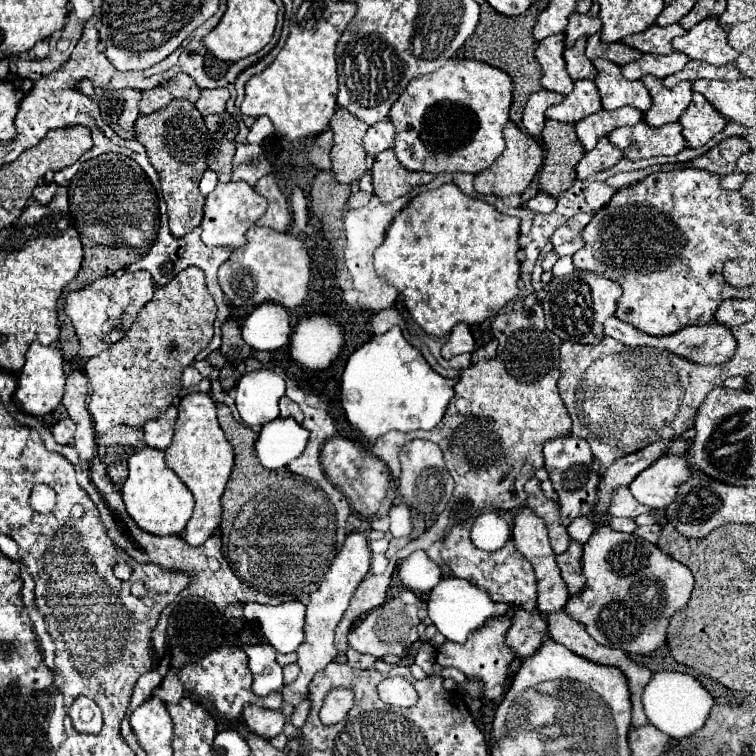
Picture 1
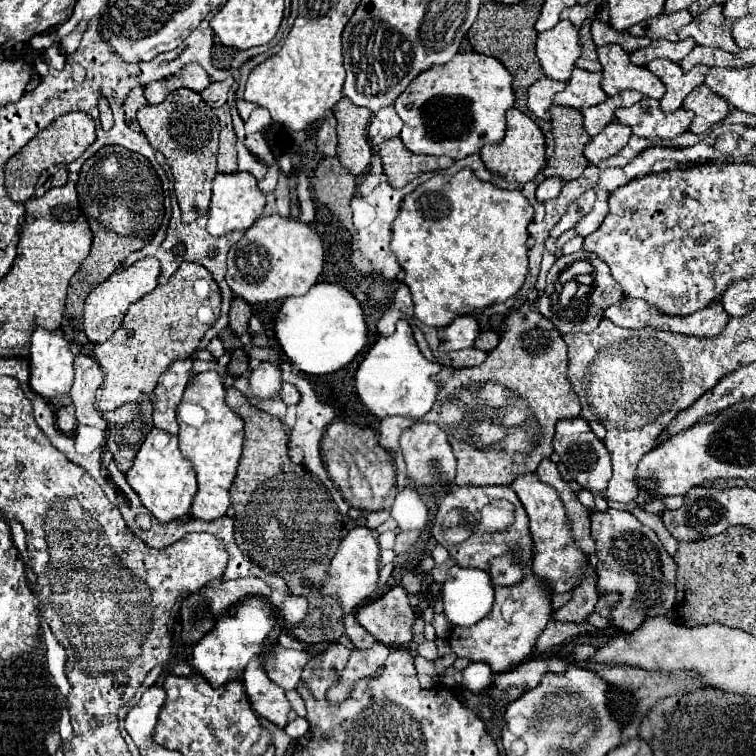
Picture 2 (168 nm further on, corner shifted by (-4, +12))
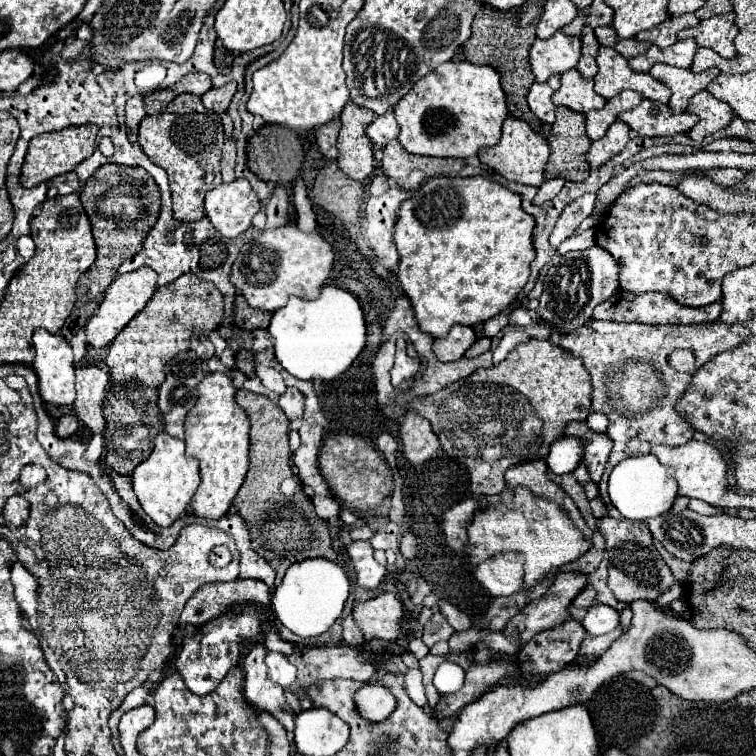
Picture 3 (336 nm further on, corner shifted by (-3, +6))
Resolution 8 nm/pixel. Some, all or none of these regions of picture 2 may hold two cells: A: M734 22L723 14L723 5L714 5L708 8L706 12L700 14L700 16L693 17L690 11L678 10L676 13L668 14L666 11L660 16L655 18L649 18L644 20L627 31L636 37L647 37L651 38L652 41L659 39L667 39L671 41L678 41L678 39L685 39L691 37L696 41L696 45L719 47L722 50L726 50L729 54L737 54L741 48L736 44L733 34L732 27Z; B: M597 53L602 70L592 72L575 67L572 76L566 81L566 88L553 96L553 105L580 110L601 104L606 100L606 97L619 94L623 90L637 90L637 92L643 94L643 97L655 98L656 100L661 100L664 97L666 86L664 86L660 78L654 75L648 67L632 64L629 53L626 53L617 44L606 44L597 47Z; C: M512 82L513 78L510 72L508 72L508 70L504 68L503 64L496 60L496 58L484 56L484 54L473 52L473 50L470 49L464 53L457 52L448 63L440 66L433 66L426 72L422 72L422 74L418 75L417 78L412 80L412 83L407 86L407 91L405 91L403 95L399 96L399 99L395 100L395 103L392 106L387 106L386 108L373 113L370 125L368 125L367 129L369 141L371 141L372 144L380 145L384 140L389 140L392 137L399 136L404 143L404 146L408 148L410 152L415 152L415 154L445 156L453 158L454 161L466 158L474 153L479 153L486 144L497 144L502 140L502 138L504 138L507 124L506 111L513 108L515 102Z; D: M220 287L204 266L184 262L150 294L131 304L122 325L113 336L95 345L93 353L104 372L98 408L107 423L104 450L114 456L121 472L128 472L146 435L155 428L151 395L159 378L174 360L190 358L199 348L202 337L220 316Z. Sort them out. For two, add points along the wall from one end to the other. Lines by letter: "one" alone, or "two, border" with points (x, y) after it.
A: two, border (694, 19), (676, 32), (679, 38)
B: two, border (601, 70), (599, 85), (606, 96)
C: two, border (393, 104), (397, 116), (402, 122), (399, 135)
D: two, border (149, 396), (144, 394), (134, 402), (124, 403), (102, 413)

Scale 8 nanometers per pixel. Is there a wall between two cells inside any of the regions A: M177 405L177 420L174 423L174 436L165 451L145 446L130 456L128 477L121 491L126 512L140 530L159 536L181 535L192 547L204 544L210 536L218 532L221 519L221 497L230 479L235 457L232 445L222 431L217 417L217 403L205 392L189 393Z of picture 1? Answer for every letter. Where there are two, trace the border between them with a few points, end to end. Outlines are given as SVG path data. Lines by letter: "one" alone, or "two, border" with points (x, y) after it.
A: two, border (165, 451), (164, 462), (191, 493), (194, 501), (192, 513), (187, 519), (181, 535)

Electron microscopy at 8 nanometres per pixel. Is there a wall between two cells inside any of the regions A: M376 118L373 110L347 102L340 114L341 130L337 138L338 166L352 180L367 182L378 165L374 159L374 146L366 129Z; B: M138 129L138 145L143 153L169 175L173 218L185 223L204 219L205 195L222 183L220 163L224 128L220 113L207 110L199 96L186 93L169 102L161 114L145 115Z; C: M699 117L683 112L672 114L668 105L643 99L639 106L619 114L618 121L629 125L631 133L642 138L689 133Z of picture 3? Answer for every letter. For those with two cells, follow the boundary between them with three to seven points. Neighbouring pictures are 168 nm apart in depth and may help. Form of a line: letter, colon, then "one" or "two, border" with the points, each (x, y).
A: one
B: one
C: one

